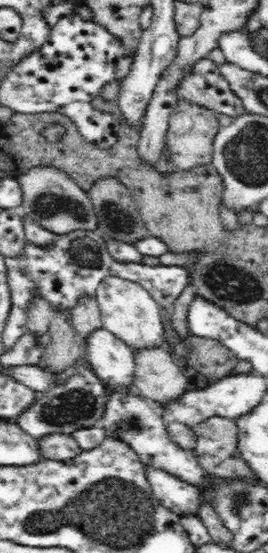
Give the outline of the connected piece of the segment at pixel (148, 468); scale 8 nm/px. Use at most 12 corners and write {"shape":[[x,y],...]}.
{"shape":[[144,464],[153,496],[174,513],[195,512],[196,485]]}

